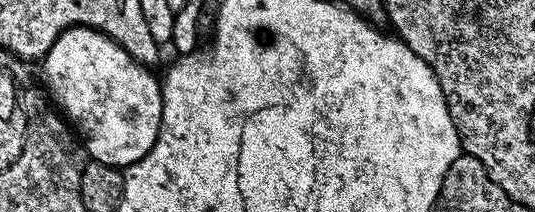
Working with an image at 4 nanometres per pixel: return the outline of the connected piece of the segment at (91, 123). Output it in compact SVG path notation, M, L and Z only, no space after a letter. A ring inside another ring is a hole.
M85 27L64 30L46 52L44 64L46 85L51 95L58 100L57 108L80 134L89 160L125 167L136 164L140 158L148 155L162 126L162 86L159 78L154 78L147 66L128 55L128 51L124 51L124 47L117 45L110 37Z

